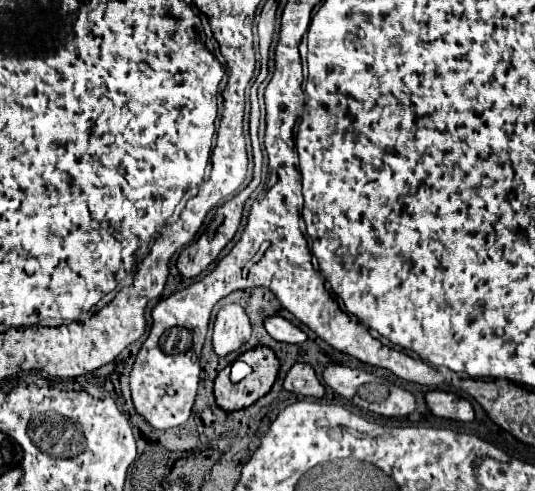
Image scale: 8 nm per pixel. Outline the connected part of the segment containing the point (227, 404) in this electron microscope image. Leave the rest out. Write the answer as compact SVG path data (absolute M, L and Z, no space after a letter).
M265 346L247 350L239 356L239 360L247 362L253 368L247 378L243 378L239 384L233 384L229 380L229 368L221 370L215 378L215 402L225 412L235 412L251 406L271 390L277 378L279 360Z

